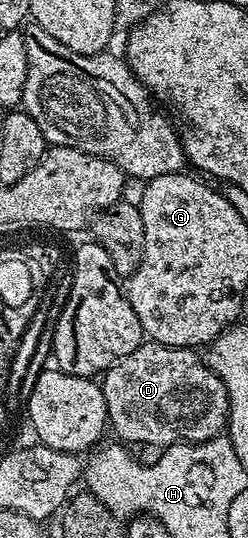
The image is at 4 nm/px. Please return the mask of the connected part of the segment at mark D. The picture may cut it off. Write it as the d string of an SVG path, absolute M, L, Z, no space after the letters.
M145 342L102 376L108 424L125 445L160 444L177 441L201 444L221 435L228 423L228 391L204 363L201 353L191 348L171 348Z

